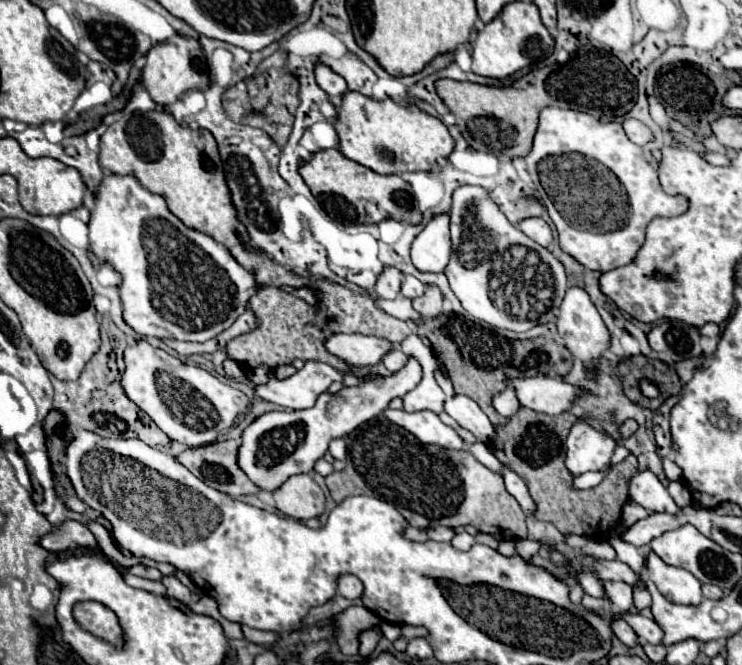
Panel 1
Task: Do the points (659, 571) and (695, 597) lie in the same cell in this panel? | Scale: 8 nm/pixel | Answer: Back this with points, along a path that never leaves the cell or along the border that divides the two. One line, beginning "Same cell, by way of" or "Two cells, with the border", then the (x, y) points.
Same cell, by way of (674, 586)

